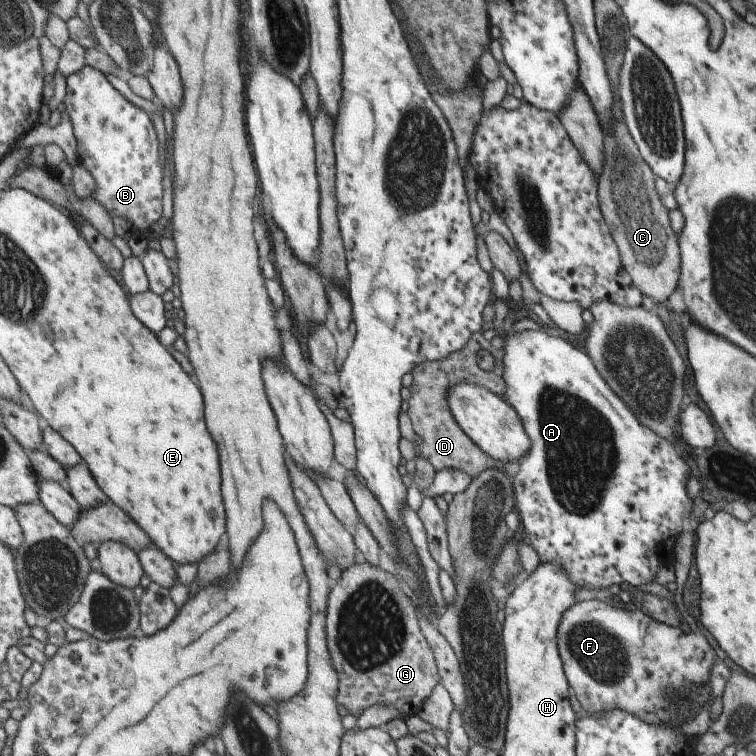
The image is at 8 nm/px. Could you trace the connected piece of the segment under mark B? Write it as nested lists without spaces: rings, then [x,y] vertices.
[[[87,65],[67,76],[61,106],[72,126],[79,162],[95,182],[95,192],[90,198],[103,206],[111,218],[125,218],[131,226],[131,235],[147,239],[149,226],[161,218],[163,194],[163,170],[157,152],[159,142],[151,116],[129,103],[103,73]]]

